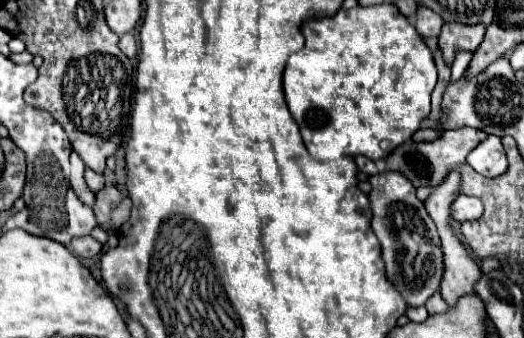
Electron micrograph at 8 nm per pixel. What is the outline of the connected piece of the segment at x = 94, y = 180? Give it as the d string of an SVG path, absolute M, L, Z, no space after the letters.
M86 169L86 183L96 193L96 191L100 191L104 187L104 177L100 173L94 173L92 169Z

